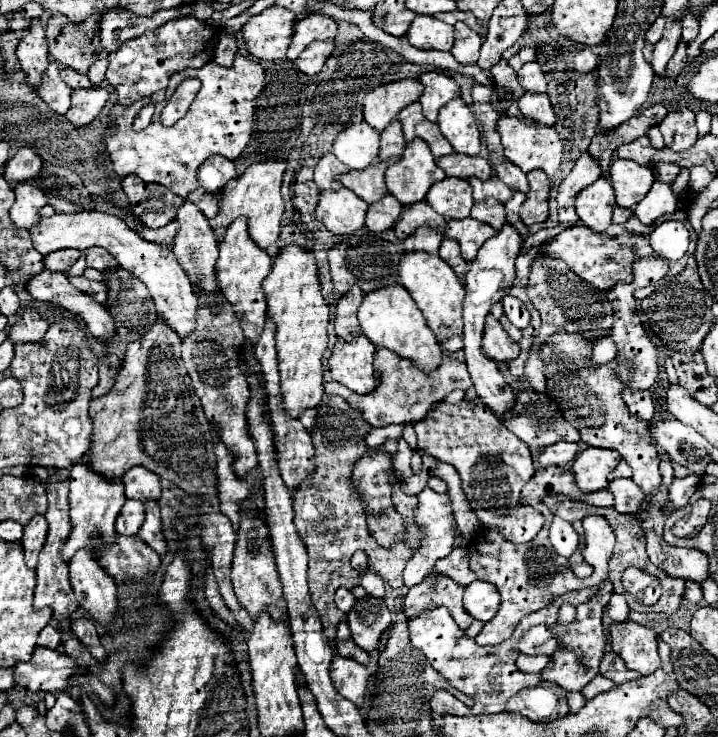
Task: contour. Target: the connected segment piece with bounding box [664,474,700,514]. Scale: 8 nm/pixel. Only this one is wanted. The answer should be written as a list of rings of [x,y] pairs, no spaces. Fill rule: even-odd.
[[[692,474],[692,476],[686,476],[686,478],[676,478],[674,482],[672,482],[672,486],[668,488],[668,504],[664,506],[664,512],[666,514],[670,514],[670,512],[674,512],[674,510],[680,510],[680,508],[684,508],[688,502],[690,502],[690,496],[696,492],[696,484],[698,484],[698,478],[700,476],[696,476],[696,474]]]

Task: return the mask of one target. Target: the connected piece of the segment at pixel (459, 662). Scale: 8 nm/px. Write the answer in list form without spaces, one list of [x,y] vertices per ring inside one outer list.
[[[586,588],[580,592],[568,592],[560,598],[556,598],[552,604],[548,604],[546,608],[526,616],[516,632],[512,634],[510,640],[502,642],[500,646],[494,646],[494,650],[490,654],[486,654],[474,640],[470,640],[454,622],[454,618],[448,614],[446,608],[434,608],[428,610],[426,614],[422,614],[422,618],[414,618],[408,622],[410,628],[410,640],[416,648],[420,648],[428,662],[432,664],[432,668],[436,668],[448,682],[452,688],[464,692],[466,696],[474,698],[476,706],[466,708],[462,702],[456,702],[452,694],[440,690],[434,694],[434,698],[430,700],[432,706],[432,716],[442,716],[442,714],[454,714],[454,716],[478,716],[478,714],[494,714],[494,712],[504,712],[504,706],[508,702],[510,696],[514,696],[516,692],[520,692],[526,686],[536,686],[540,684],[540,676],[538,674],[524,674],[516,668],[516,658],[518,654],[512,652],[512,646],[520,640],[520,636],[532,628],[534,624],[554,624],[554,620],[558,620],[558,610],[562,604],[572,604],[572,606],[580,606],[582,602],[588,602],[590,598],[594,598],[594,594],[598,592],[598,588]]]

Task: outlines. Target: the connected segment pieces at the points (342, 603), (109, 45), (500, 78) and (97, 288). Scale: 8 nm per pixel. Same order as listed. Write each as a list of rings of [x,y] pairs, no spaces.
[[[338,588],[338,590],[336,590],[336,606],[338,606],[342,612],[348,612],[348,610],[352,608],[354,600],[356,600],[356,598],[352,596],[350,590],[346,590],[346,588]]]
[[[178,8],[172,10],[160,10],[150,18],[136,18],[134,14],[126,10],[110,10],[100,20],[100,42],[106,52],[118,50],[126,40],[142,36],[148,30],[156,30],[158,26],[166,24],[168,20],[174,20],[178,14]]]
[[[500,60],[498,64],[494,64],[490,68],[492,72],[492,78],[494,78],[494,84],[500,86],[500,88],[508,88],[510,92],[516,94],[516,100],[524,94],[524,88],[518,84],[516,76],[514,76],[514,70],[510,68],[510,64],[506,60]]]
[[[68,276],[68,280],[70,280],[70,284],[72,284],[72,286],[76,286],[80,292],[90,294],[96,302],[100,302],[100,304],[104,304],[104,302],[106,302],[106,296],[108,296],[106,284],[86,280],[84,276]]]

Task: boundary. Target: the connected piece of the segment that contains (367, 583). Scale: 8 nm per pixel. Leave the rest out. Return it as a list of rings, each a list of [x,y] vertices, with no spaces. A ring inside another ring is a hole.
[[[370,568],[360,574],[360,586],[362,586],[370,596],[376,596],[376,598],[382,598],[382,596],[384,596],[382,578],[380,578],[374,570],[370,570]]]

